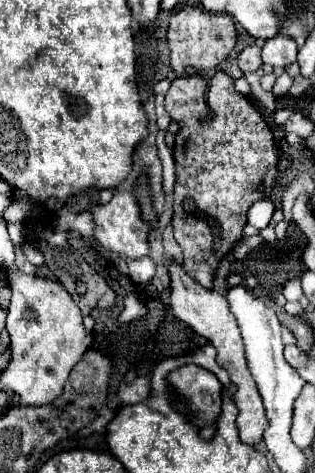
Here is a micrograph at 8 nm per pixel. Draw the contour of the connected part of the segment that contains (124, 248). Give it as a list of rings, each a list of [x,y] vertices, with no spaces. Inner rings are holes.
[[[115,192],[109,204],[93,208],[93,216],[95,216],[95,236],[103,248],[119,252],[127,258],[143,258],[149,254],[149,240],[147,240],[149,226],[141,218],[139,200],[135,198],[135,194]]]

